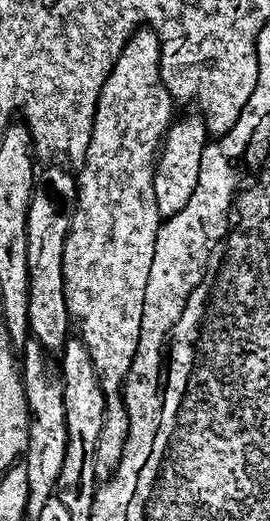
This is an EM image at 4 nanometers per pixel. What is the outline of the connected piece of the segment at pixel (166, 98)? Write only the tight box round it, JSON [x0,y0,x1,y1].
[63,30,175,482]

